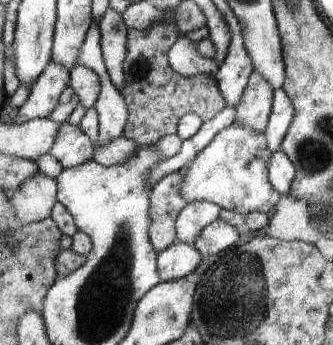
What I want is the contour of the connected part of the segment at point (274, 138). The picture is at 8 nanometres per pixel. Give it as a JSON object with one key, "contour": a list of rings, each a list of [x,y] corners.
{"contour":[[[281,89],[272,92],[272,108],[267,122],[265,133],[266,148],[273,153],[280,150],[281,142],[291,125],[293,108],[289,98]]]}

